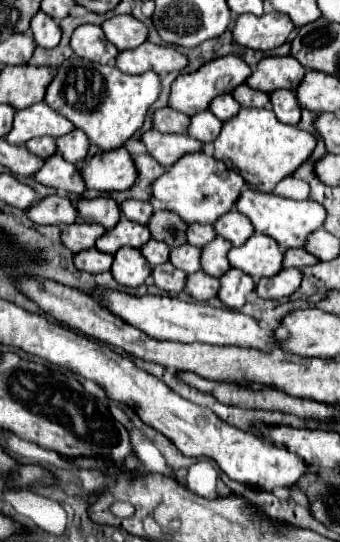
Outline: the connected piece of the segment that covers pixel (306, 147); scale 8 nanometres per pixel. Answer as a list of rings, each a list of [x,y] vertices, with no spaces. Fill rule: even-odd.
[[[242,107],[232,119],[224,121],[220,135],[214,139],[214,157],[224,161],[230,169],[236,169],[244,179],[252,175],[252,185],[270,193],[278,181],[292,175],[294,169],[308,159],[314,145],[316,139],[312,133],[284,125],[276,119],[272,109]]]

